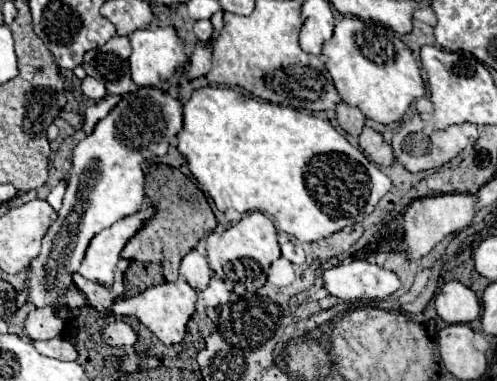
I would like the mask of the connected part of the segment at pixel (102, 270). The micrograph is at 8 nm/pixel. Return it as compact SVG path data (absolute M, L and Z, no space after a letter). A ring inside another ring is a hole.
M152 209L138 211L130 217L120 219L112 227L104 229L104 233L98 233L88 245L86 257L80 267L80 275L88 281L110 287L114 279L114 267L120 259L122 247L144 225L144 221L150 219L152 213L154 213Z

